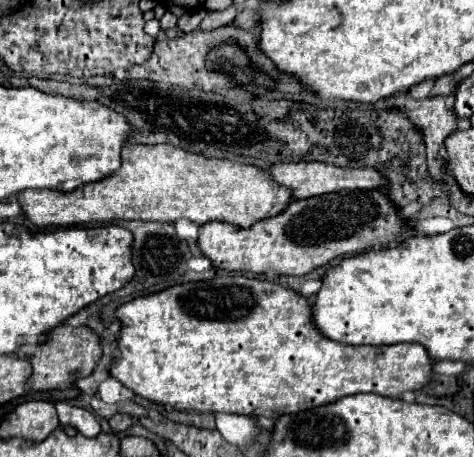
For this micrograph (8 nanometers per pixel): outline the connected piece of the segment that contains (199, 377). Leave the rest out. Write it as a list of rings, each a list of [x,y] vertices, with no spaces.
[[[220,276],[170,286],[116,308],[116,320],[122,324],[118,332],[120,358],[110,364],[110,376],[136,396],[182,412],[228,412],[266,418],[324,406],[360,392],[396,398],[402,392],[422,388],[430,380],[434,362],[422,345],[353,346],[332,342],[312,328],[310,310],[310,302],[294,290],[246,276]]]

